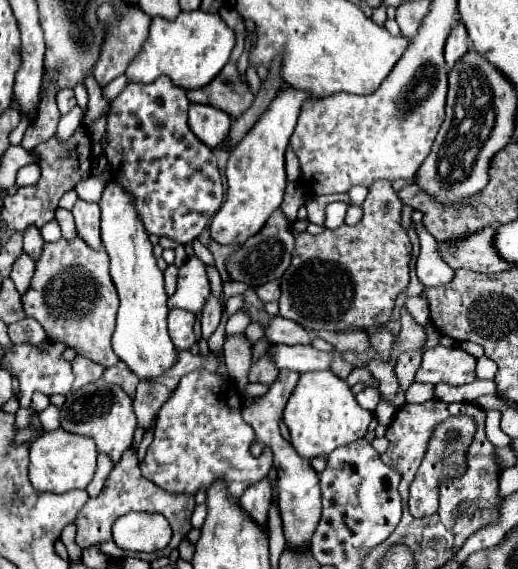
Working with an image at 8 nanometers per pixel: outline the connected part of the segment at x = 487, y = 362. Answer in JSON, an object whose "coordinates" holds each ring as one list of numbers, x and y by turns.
{"coordinates":[[480,357,476,367,476,379,494,379,494,375,496,375,496,363,488,357]]}

